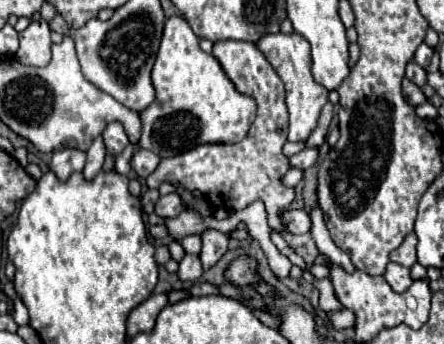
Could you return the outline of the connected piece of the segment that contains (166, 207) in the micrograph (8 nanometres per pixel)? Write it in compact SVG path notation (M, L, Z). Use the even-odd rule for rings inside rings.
M171 193L171 195L163 195L159 197L157 205L155 205L155 213L163 219L171 219L171 217L177 217L179 213L183 211L183 203L181 203L181 197Z

